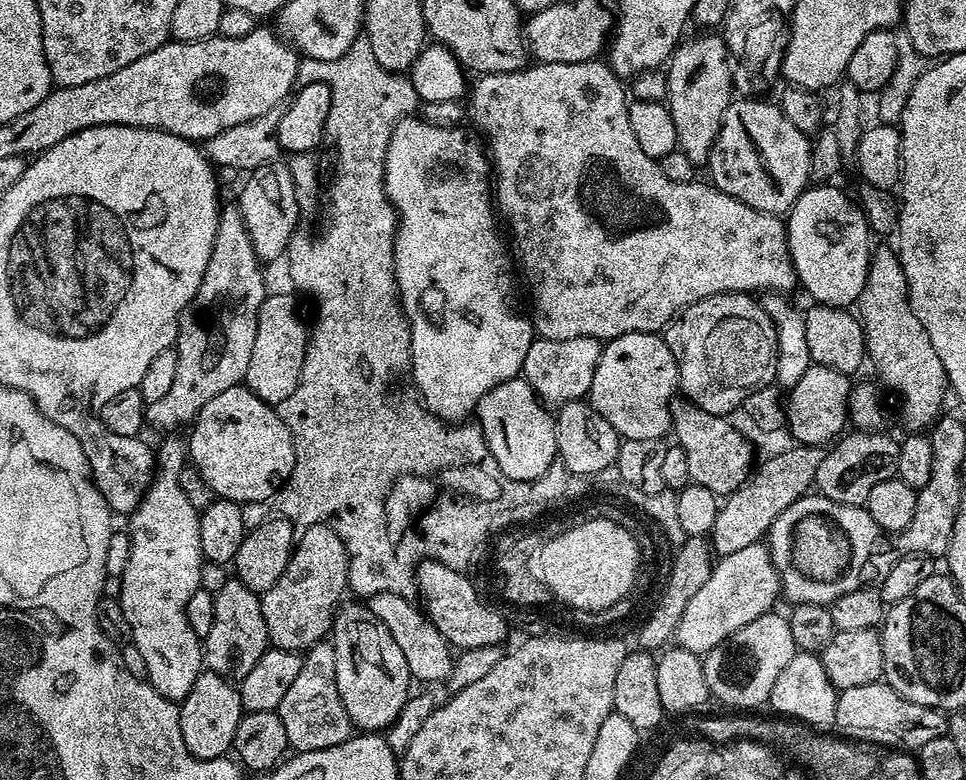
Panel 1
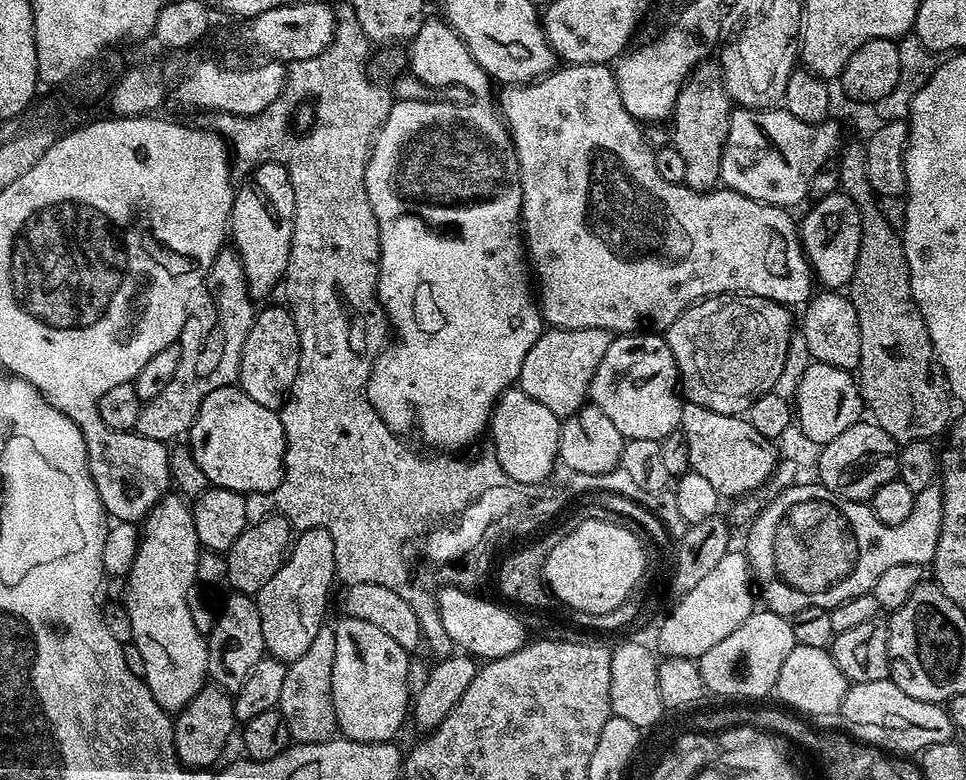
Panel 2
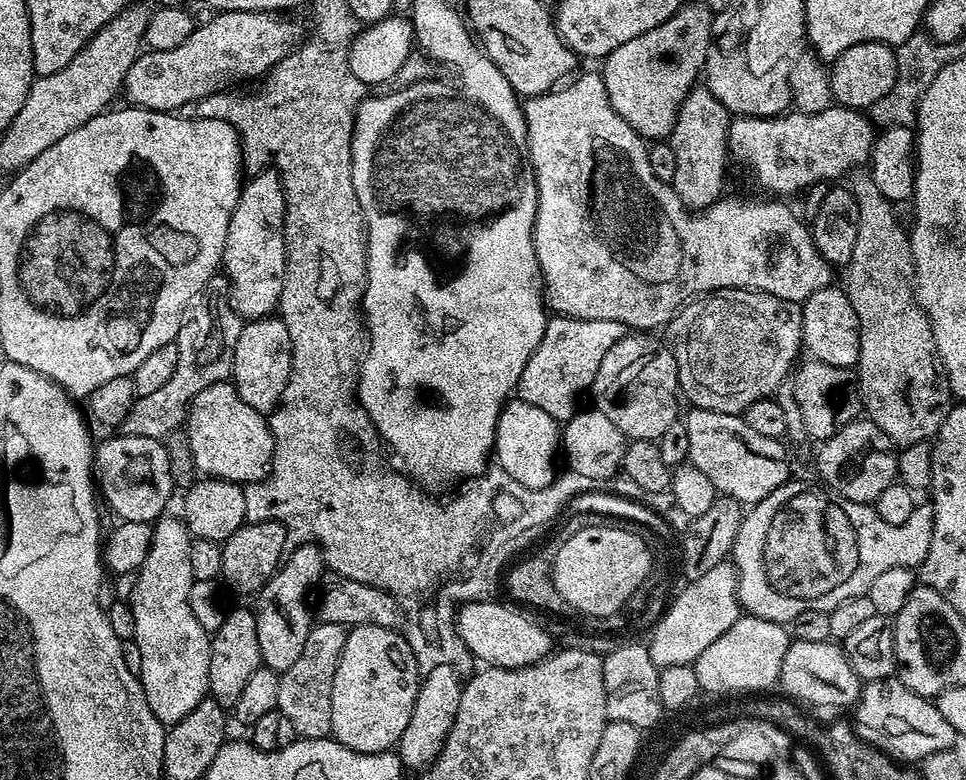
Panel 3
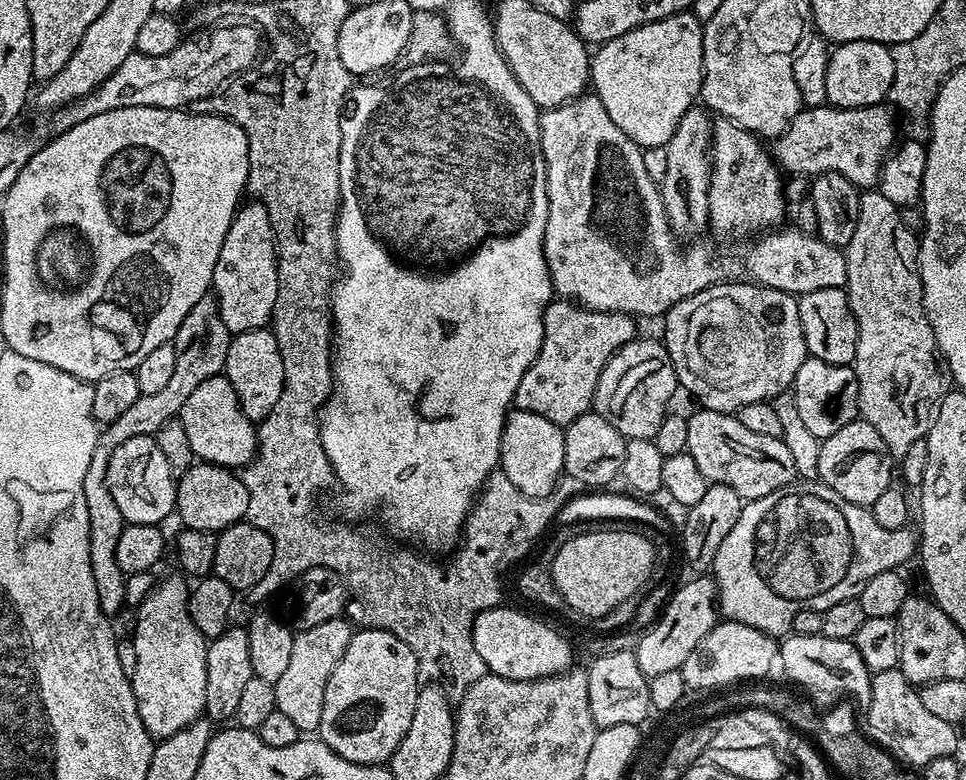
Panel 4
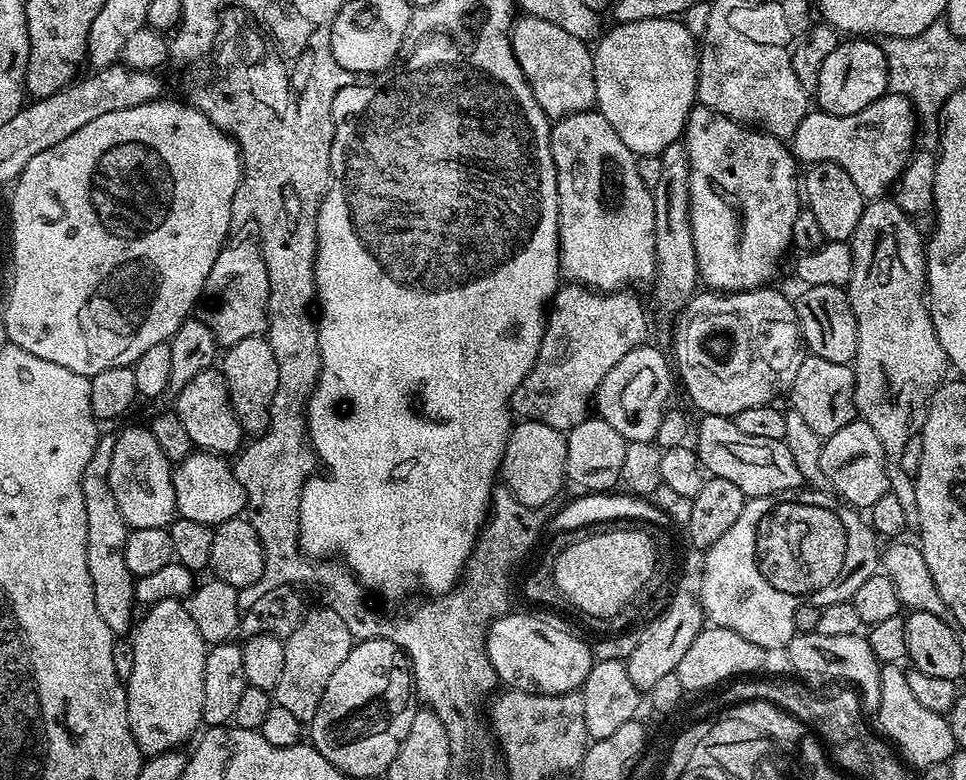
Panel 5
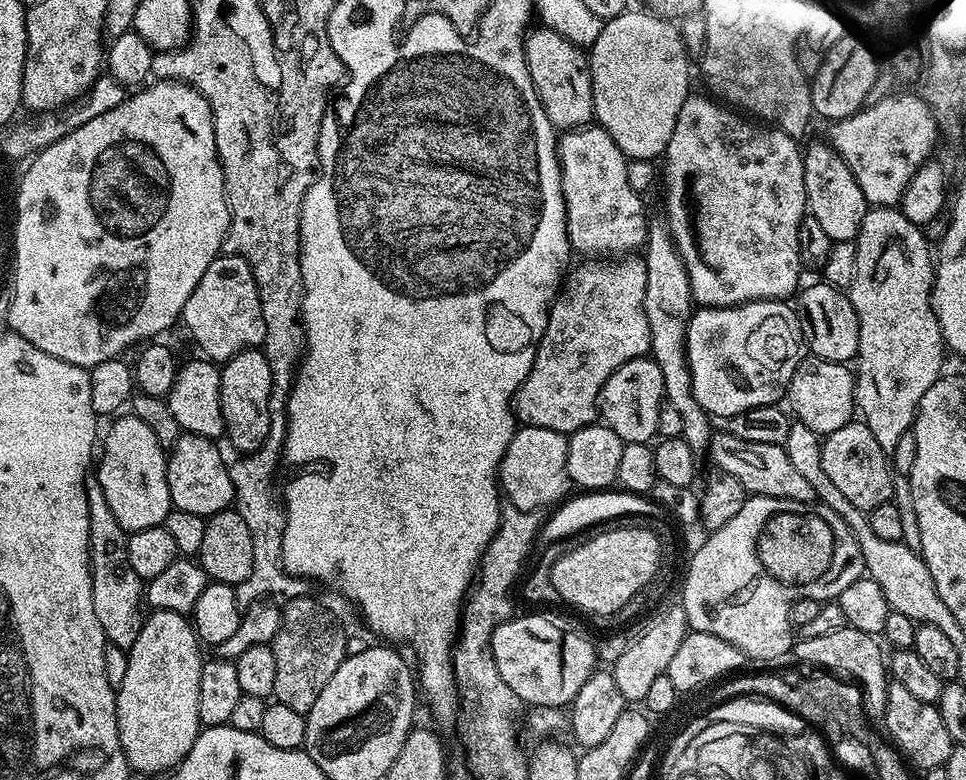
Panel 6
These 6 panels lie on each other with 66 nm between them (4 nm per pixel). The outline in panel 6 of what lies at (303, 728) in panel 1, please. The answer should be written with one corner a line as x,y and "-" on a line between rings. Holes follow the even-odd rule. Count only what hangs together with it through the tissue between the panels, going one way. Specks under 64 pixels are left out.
311,595
287,601
280,613
280,629
274,634
271,650
274,654
275,677
272,696
275,703
290,706
307,714
310,706
322,694
322,686
334,678
334,670
344,660
344,632
336,620

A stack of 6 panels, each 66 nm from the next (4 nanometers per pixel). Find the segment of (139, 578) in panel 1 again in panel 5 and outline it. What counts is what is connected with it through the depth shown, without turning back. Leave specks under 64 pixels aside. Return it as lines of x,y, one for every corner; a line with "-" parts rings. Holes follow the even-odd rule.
164,599
159,600
147,609
148,613
144,617
139,617
138,623
135,625
134,631
130,636
130,643
134,650
134,670
130,670
130,678
126,681
128,689
128,721
130,722
130,730
136,739
136,745
139,746
141,753
148,756
157,756
160,752
171,752
181,747
183,740
191,741
193,739
192,731
202,724
202,670
206,670
206,654
208,648
204,643
202,634
198,634
198,626
194,626
194,618
190,618
188,613
188,605
183,599

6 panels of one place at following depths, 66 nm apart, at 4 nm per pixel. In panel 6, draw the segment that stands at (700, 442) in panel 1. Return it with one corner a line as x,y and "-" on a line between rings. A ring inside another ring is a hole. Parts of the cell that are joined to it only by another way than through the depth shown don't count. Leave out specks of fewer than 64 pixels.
716,430
712,433
712,440
708,443
706,452
707,455
712,455
713,462
720,467
717,469
719,469
723,475
738,478
738,482
742,482
742,486
751,495
790,498
798,502
809,502
813,499
814,493
810,482
806,482
806,478
802,478
801,472
795,468
794,462
790,462
790,454
786,454
786,450
782,444
771,444
770,442
742,442
742,438
734,438
734,434
730,434
726,430

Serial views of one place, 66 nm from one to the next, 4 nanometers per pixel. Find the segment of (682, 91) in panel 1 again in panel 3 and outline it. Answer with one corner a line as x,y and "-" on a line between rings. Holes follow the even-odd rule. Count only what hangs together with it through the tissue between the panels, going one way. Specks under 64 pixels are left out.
694,86
684,95
682,106
672,127
670,143
674,150
674,178
672,189
689,210
708,208
721,199
724,188
724,171
730,165
728,151
728,125
730,113
718,102
706,86

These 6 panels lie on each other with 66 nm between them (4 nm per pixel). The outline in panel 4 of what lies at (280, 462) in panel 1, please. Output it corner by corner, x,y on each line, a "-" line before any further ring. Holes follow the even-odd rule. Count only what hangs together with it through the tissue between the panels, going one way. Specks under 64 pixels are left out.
223,374
206,378
202,386
196,387
194,394
186,398
186,406
182,406
178,419
186,426
190,450
197,461
240,470
256,454
257,425
246,418
238,394
234,394
234,386
230,386
228,377

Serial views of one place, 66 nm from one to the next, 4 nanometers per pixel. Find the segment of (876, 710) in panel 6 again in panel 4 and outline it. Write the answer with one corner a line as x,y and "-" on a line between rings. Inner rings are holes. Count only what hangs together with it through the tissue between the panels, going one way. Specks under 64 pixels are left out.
789,634
779,641
778,664
784,667
784,672
793,680
793,685
801,684
808,692
821,692
824,696
832,698
852,698
856,696
855,703
866,706
870,702
870,688
872,686
872,673
868,671
866,662
862,662
862,654
858,654
852,640
842,638
826,638
825,636
798,636

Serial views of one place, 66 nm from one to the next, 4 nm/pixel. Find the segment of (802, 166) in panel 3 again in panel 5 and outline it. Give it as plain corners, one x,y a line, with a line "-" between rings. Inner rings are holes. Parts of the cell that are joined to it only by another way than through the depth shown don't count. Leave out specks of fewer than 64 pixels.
889,93
879,96
870,106
866,106
866,110
858,114
835,116
819,110
809,111
802,118
798,130
790,137
790,147
797,161
804,163
805,160
805,165
834,163
842,166
842,170
850,174
854,186
858,186
858,190
864,195
865,201
871,202
887,197
890,189
899,181
914,154
917,136
917,114
911,100
904,95

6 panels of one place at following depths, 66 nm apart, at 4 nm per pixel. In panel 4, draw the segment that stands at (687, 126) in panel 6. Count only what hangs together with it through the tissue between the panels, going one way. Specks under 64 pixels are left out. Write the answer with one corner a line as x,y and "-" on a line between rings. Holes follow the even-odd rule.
720,118
713,123
708,219
711,231
720,236
751,237
785,223
785,177
773,160
771,151
760,144
763,144
761,137
740,128
733,120

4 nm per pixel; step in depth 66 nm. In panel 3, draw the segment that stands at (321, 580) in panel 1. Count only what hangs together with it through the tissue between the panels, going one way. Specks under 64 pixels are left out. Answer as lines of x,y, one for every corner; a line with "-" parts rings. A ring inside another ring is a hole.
301,543
301,548
287,555
276,573
255,593
254,611
258,632
258,654
263,667
277,674
290,670
306,644
308,629
312,627
313,617
308,617
308,587
326,572
324,553
315,543

